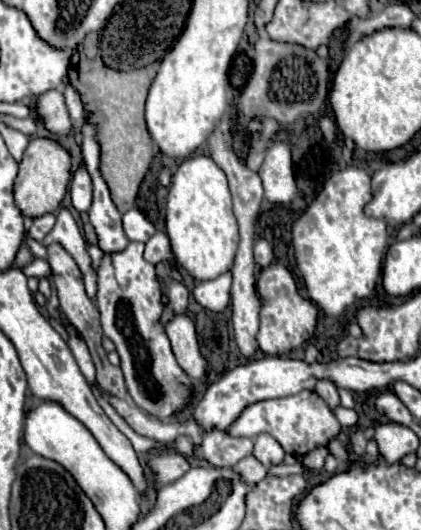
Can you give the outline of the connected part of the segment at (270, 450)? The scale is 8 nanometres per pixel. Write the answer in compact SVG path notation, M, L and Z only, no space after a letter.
M260 434L254 440L254 458L258 458L264 466L280 464L284 460L284 450L270 434Z

